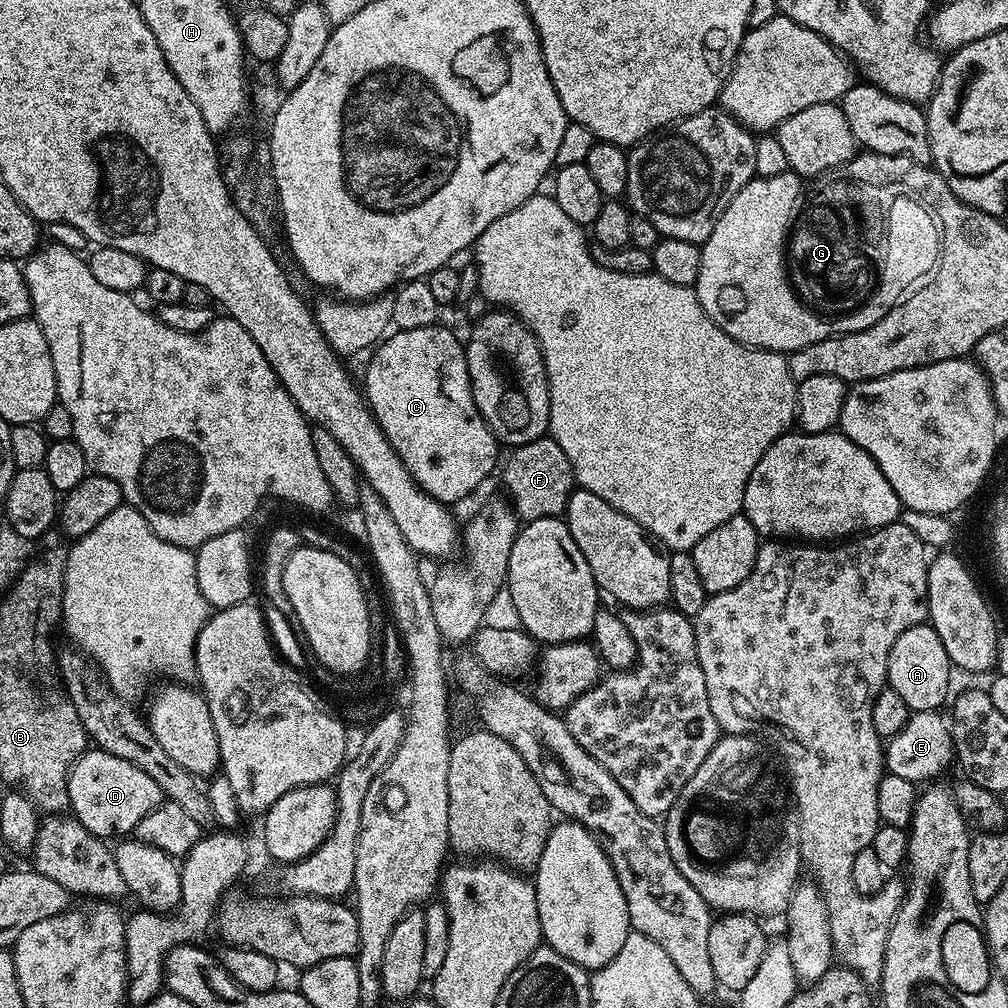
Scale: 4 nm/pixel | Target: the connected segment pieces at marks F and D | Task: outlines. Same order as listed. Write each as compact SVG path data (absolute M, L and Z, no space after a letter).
M545 434L537 440L511 449L512 457L503 461L504 488L508 491L512 511L521 521L537 520L543 516L560 516L568 507L568 499L574 491L574 477L570 458L562 454L562 446L554 442L551 436Z
M85 750L68 775L68 808L90 834L101 838L124 838L135 833L138 822L146 818L165 799L157 782L133 762L99 750Z

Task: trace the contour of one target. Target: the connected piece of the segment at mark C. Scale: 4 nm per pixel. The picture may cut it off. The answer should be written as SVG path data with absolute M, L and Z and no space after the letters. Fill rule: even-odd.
M435 323L422 330L393 331L367 357L368 369L364 372L364 384L362 380L362 395L390 446L394 446L406 470L410 470L414 482L418 482L418 486L439 504L453 506L466 499L495 468L497 471L498 441L474 402L468 353L461 337L459 340L450 329L440 327Z

